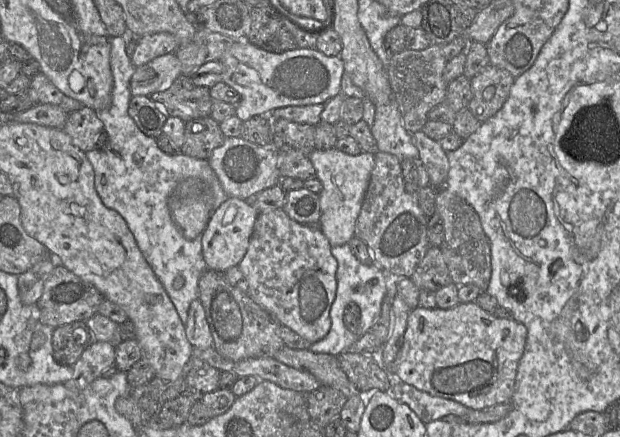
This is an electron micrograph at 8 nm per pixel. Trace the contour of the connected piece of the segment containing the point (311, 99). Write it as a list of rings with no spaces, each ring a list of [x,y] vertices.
[[[234,39],[219,61],[223,66],[221,82],[240,95],[235,115],[243,122],[255,116],[267,116],[277,108],[324,104],[341,93],[341,79],[345,72],[339,56],[326,56],[315,48],[272,53],[247,39]]]

